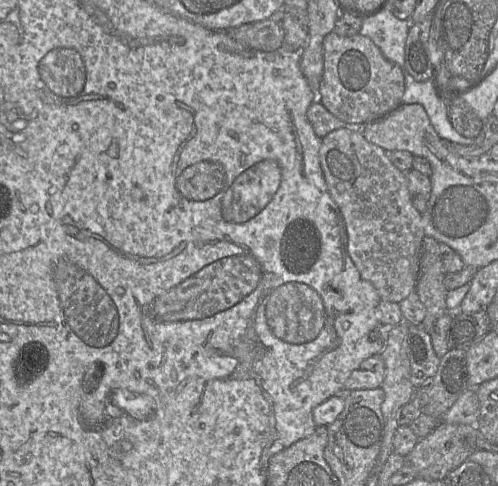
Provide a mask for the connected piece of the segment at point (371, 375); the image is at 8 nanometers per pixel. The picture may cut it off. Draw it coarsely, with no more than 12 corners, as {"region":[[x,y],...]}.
{"region":[[380,354],[353,370],[344,391],[381,387],[385,363]]}

